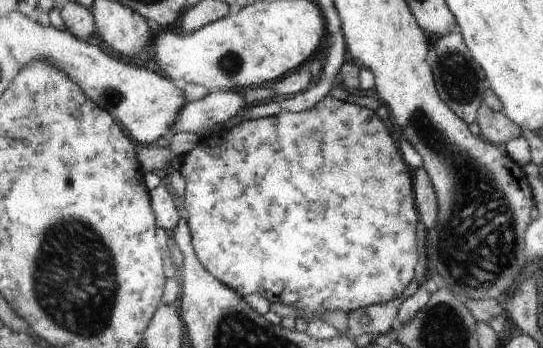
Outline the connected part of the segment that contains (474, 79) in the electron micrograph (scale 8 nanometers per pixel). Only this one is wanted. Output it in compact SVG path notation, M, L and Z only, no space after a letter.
M459 33L438 38L430 50L428 64L431 66L435 87L440 98L452 109L452 112L467 125L477 120L477 112L483 104L483 92L489 87L481 66L477 64Z

